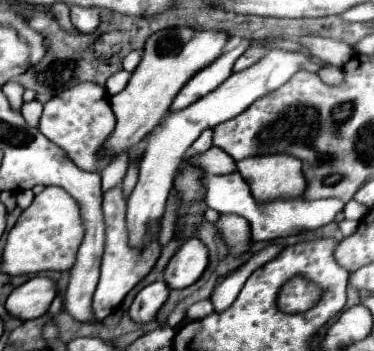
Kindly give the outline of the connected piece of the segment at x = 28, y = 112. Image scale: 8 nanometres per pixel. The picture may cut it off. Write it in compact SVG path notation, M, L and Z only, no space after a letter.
M32 100L22 106L22 116L30 126L38 126L38 120L42 116L42 104L38 100Z

